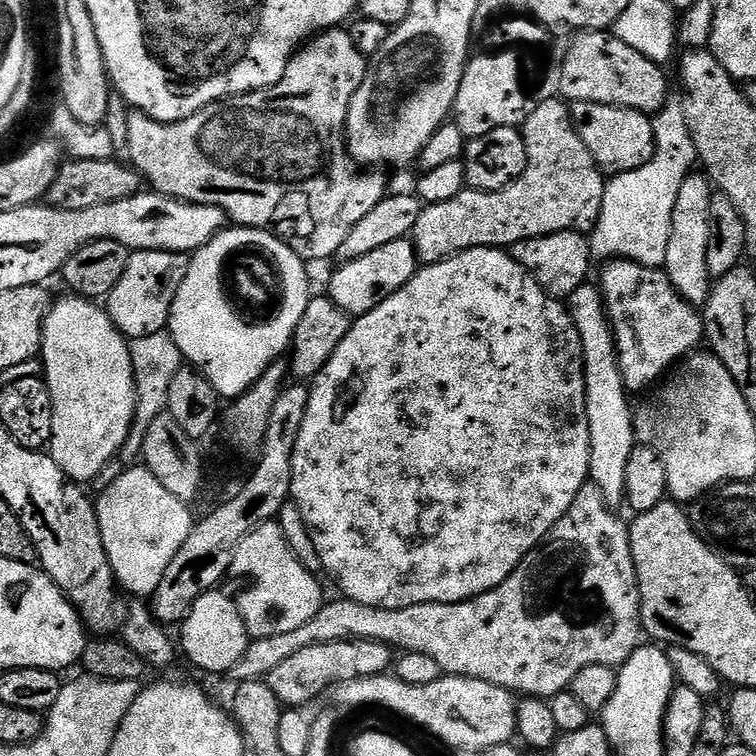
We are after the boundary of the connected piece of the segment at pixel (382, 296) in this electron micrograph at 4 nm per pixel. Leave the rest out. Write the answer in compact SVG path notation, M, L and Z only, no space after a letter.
M408 238L386 242L386 246L378 246L378 250L362 254L362 258L345 260L339 267L326 288L326 295L349 316L359 318L410 282L418 267L416 247Z

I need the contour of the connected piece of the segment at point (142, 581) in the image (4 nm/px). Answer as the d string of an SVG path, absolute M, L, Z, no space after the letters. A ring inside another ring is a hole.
M143 466L125 467L122 478L115 480L105 492L99 493L95 505L98 526L102 530L102 546L106 546L106 558L110 558L117 585L125 593L128 591L129 597L152 597L170 562L174 562L174 554L182 550L182 542L186 542L190 534L194 523L194 515L188 509L191 507L185 501L174 498L174 494L170 494L170 490L166 490L166 486L162 486L162 482L158 482L158 478L154 478L154 474Z

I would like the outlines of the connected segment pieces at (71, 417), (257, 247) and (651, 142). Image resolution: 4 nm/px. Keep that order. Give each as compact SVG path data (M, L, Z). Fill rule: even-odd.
M75 294L60 300L48 309L44 320L44 341L40 344L44 372L42 379L52 399L52 439L50 454L54 462L72 482L90 482L106 466L117 459L120 448L130 434L135 418L136 390L129 341L113 326L107 311L99 303Z
M228 226L191 253L188 273L186 278L182 278L182 286L178 286L168 319L166 331L177 343L183 359L208 379L217 396L228 402L250 390L250 386L262 378L264 371L289 351L294 330L298 322L302 322L302 314L306 314L306 306L314 295L314 289L308 285L309 265L298 254L294 254L287 239L279 240L274 233L266 228ZM248 249L271 260L280 274L280 313L271 320L249 322L237 309L236 313L224 287L224 265L233 256Z
M575 102L571 109L578 138L586 142L586 150L590 150L601 169L612 174L629 172L650 162L656 149L656 139L652 129L652 116L649 113L618 106L602 106L594 102Z

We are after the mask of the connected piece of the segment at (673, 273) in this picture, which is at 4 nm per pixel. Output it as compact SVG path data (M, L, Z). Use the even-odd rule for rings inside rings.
M693 174L682 182L682 190L678 190L678 202L674 202L674 218L670 230L670 246L666 246L666 262L663 271L668 273L670 282L678 294L688 304L702 306L712 293L713 279L706 266L706 246L710 246L710 202L714 195L714 185L707 175Z

